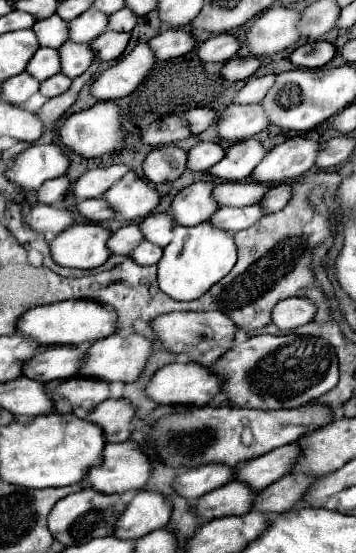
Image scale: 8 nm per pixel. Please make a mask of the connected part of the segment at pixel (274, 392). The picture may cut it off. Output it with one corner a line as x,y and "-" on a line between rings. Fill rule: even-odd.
263,334
235,344
211,366
211,372
225,376
223,392
233,406
259,410
299,408
337,386
339,360
335,348
325,338

